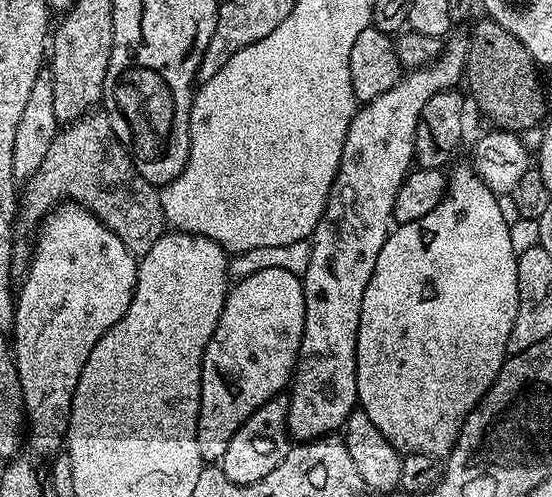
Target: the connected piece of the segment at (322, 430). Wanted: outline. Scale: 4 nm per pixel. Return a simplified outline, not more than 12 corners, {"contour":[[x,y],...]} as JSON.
{"contour":[[467,40],[349,122],[303,271],[295,442],[356,411],[365,286],[393,228],[425,102]]}

